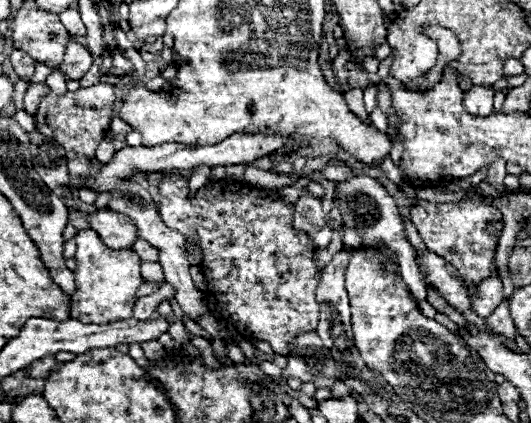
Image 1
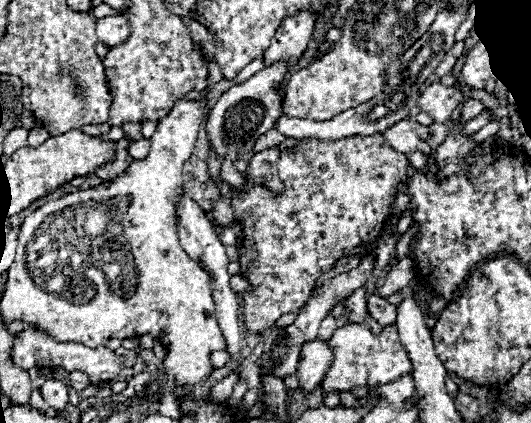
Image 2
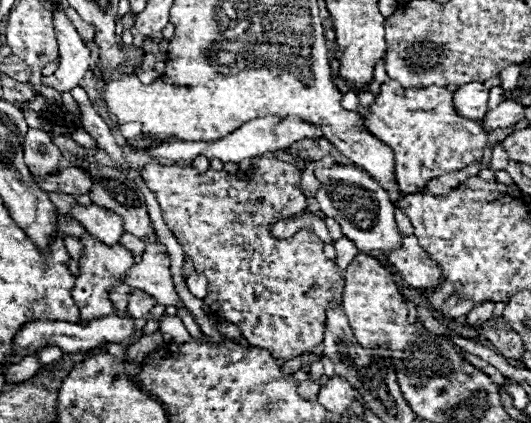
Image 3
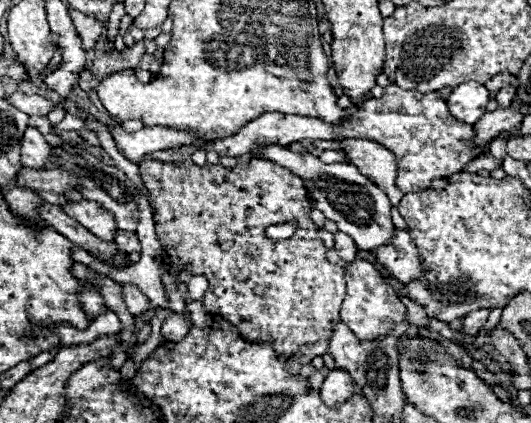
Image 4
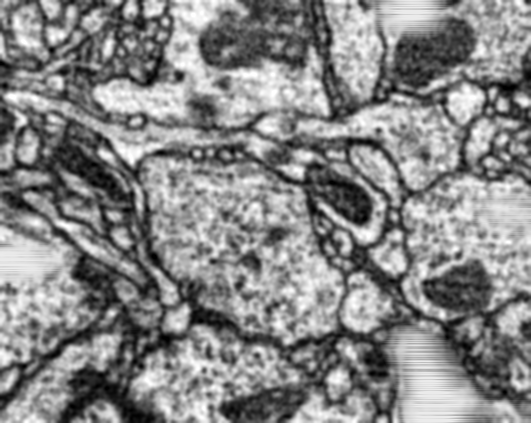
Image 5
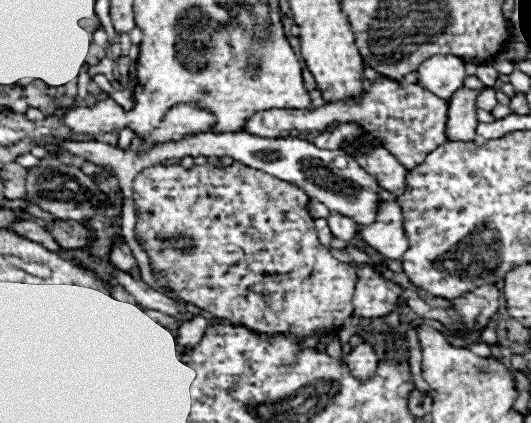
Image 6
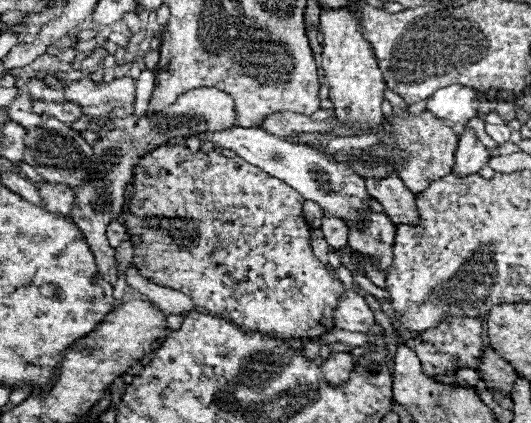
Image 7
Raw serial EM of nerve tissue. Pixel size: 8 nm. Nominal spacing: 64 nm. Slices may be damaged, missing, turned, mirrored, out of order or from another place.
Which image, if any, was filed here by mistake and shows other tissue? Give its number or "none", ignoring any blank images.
none

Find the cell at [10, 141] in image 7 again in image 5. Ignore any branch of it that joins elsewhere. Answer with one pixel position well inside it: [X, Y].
[27, 151]

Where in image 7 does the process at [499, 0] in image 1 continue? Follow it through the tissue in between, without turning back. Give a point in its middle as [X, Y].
[487, 46]

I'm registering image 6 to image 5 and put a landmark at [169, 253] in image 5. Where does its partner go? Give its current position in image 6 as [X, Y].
[176, 267]

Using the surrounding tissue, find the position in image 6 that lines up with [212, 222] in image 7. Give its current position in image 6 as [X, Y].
[214, 230]

